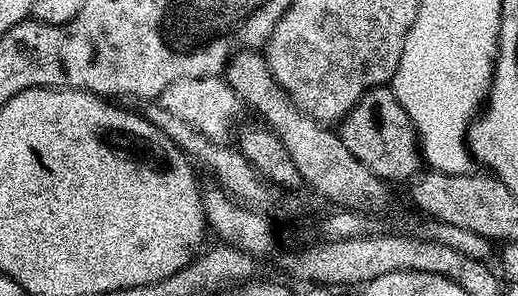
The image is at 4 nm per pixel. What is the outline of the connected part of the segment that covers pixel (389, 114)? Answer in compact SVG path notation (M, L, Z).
M389 88L370 89L341 122L340 136L348 151L386 183L406 181L418 168L423 168L418 130Z

